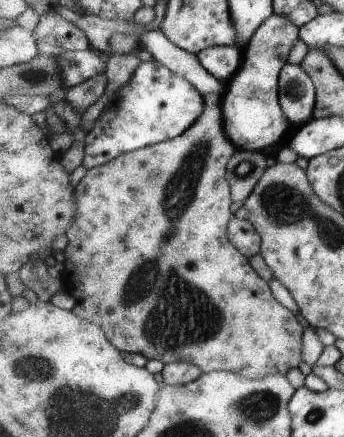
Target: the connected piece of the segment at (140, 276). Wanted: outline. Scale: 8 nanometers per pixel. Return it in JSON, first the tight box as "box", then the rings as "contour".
{"box":[55,100,305,379],"contour":[[[221,100],[216,105],[207,105],[199,121],[193,127],[189,127],[187,132],[174,139],[129,151],[101,167],[94,169],[77,167],[70,174],[78,195],[78,203],[75,203],[77,205],[75,222],[66,234],[68,246],[63,251],[58,251],[55,259],[64,264],[66,291],[78,302],[72,311],[78,317],[101,327],[107,339],[124,354],[145,355],[147,359],[160,360],[164,365],[174,362],[193,363],[201,367],[204,373],[225,369],[225,371],[243,375],[247,379],[265,377],[269,373],[286,375],[293,367],[303,367],[303,333],[305,330],[303,325],[295,319],[295,313],[283,307],[275,299],[269,283],[259,277],[251,261],[229,240],[227,227],[236,215],[231,211],[232,191],[227,171],[231,157],[239,148],[234,145],[225,131]]]}

